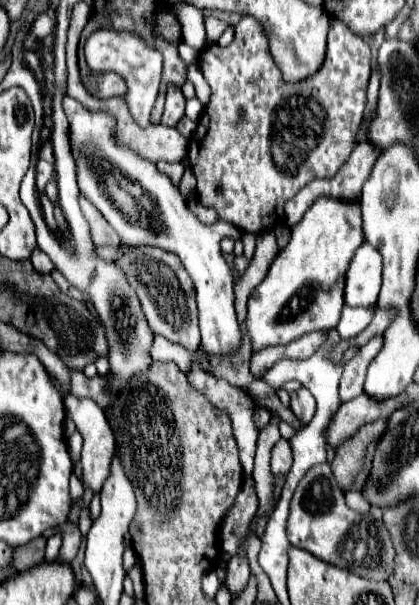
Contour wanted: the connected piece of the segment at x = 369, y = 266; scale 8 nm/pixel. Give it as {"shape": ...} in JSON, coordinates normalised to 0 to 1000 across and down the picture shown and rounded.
{"shape":[[[871,400],[838,430],[838,446],[828,450],[823,502],[828,506],[895,502],[909,479],[909,446],[914,446],[909,420],[885,403]]]}

